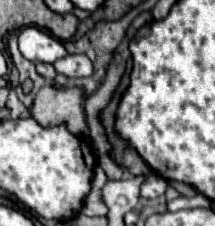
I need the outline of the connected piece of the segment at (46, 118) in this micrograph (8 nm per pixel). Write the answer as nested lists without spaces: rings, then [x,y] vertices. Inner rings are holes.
[[[45,84],[37,92],[29,112],[45,128],[55,124],[67,124],[67,128],[73,134],[87,134],[89,128],[85,122],[85,114],[81,110],[81,96],[83,96],[81,88],[57,90]]]

